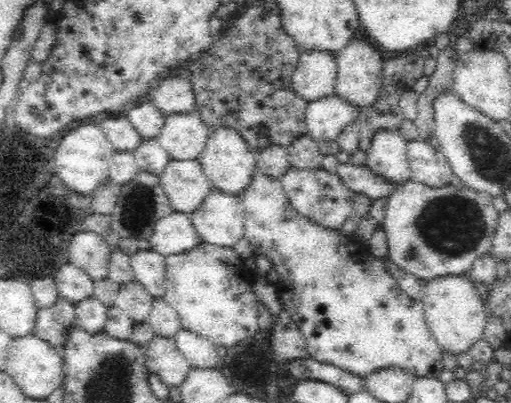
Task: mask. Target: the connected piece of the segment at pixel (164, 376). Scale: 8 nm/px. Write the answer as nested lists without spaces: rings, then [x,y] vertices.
[[[156,336],[145,346],[143,355],[149,372],[157,374],[168,387],[183,384],[192,368],[185,355],[177,348],[174,337]]]

